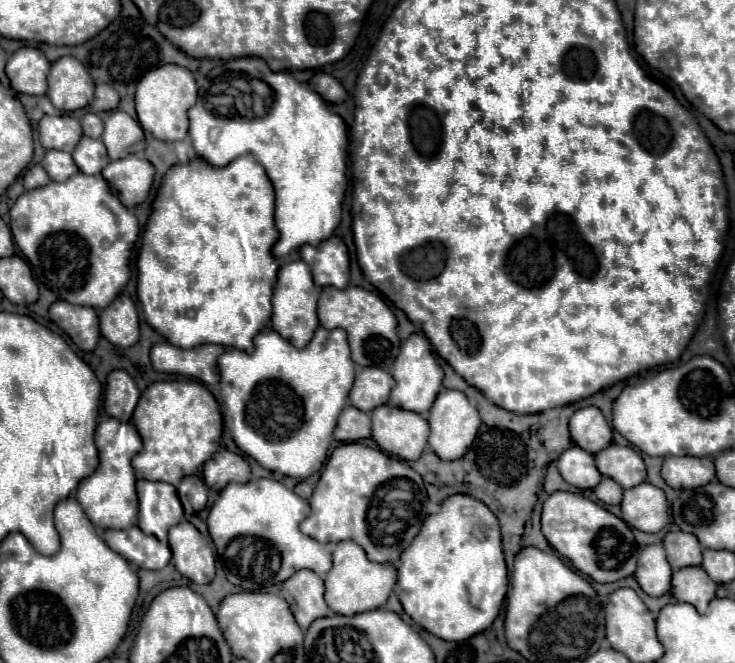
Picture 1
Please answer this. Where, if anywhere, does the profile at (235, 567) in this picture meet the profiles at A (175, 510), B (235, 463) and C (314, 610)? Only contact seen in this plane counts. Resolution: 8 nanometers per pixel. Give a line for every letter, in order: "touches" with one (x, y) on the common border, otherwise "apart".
A: apart
B: touches (236, 482)
C: touches (301, 569)

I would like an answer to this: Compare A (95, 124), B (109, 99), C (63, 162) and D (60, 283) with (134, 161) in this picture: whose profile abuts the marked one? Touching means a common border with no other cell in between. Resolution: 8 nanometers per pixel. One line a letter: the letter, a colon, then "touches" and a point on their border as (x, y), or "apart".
A: apart
B: apart
C: apart
D: touches (115, 195)

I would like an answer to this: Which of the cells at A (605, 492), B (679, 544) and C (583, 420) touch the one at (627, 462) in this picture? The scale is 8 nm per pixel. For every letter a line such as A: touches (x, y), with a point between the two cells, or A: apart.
A: touches (614, 480)
B: apart
C: touches (603, 448)

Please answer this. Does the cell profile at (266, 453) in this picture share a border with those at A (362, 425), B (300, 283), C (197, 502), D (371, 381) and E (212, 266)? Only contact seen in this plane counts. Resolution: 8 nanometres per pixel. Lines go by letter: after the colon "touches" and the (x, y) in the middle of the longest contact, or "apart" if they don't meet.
A: touches (336, 423)
B: touches (290, 341)
C: apart
D: touches (352, 386)
E: touches (254, 343)

